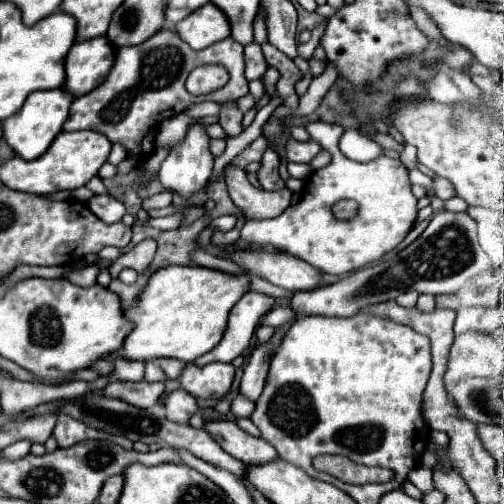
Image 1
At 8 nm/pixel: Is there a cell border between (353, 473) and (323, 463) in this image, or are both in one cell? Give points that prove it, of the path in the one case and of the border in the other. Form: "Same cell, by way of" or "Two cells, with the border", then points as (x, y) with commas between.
Same cell, by way of (340, 466)

